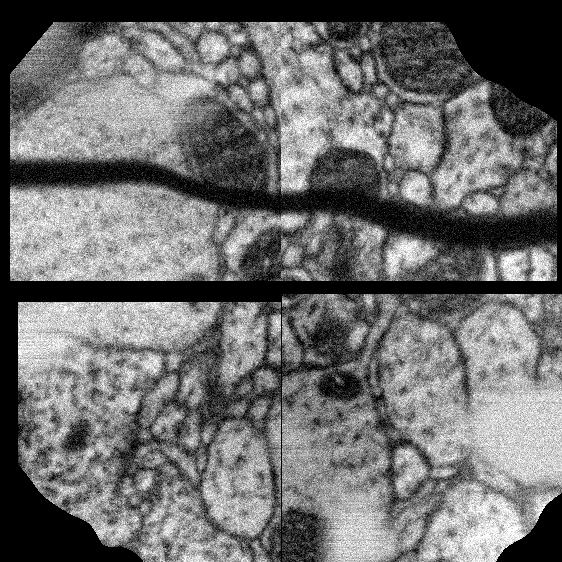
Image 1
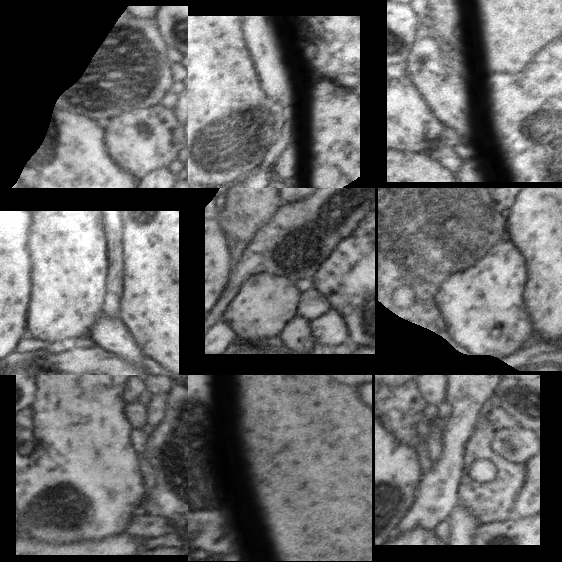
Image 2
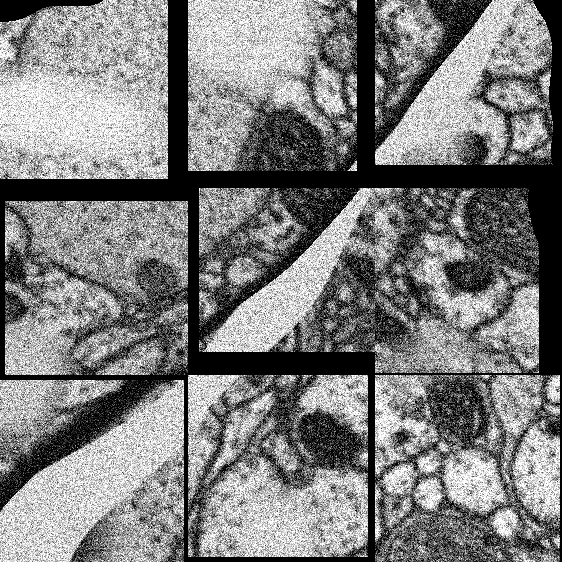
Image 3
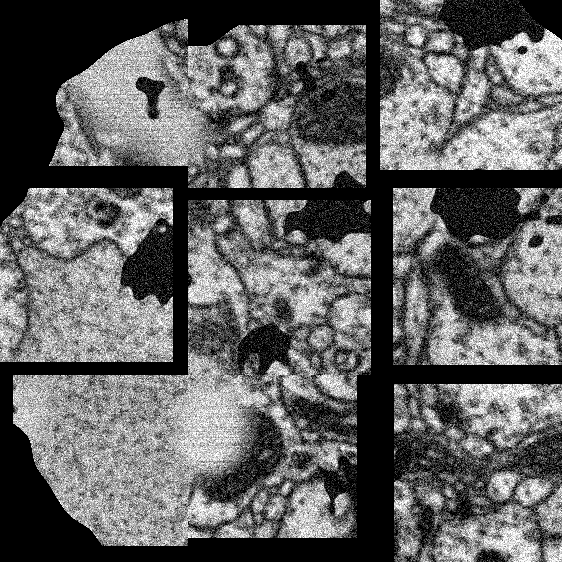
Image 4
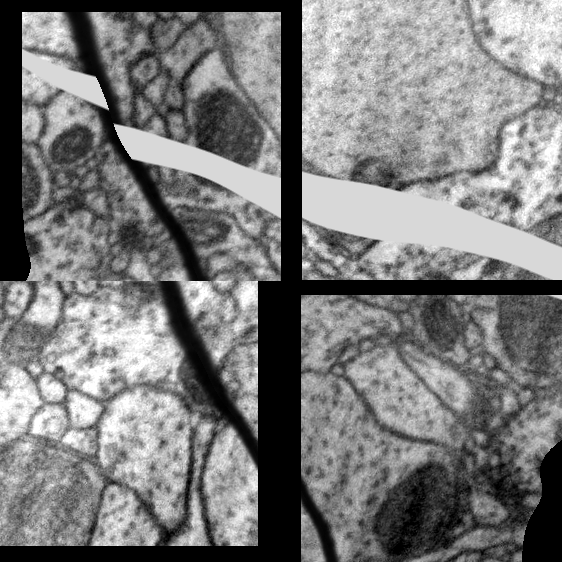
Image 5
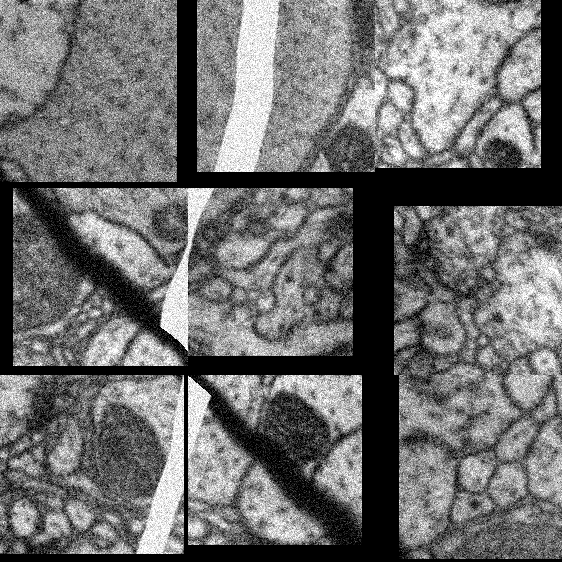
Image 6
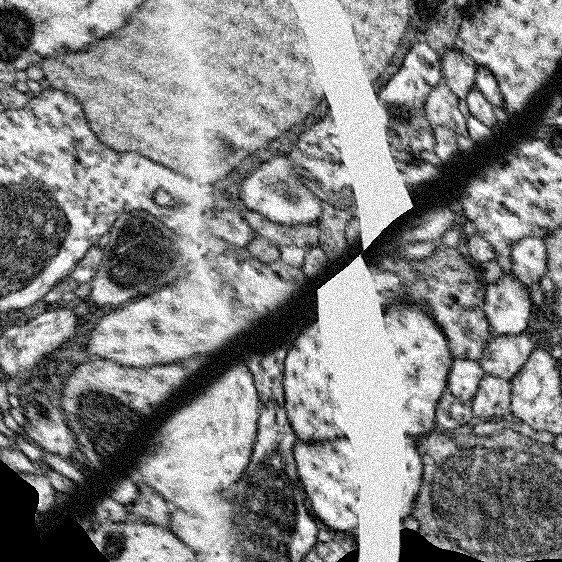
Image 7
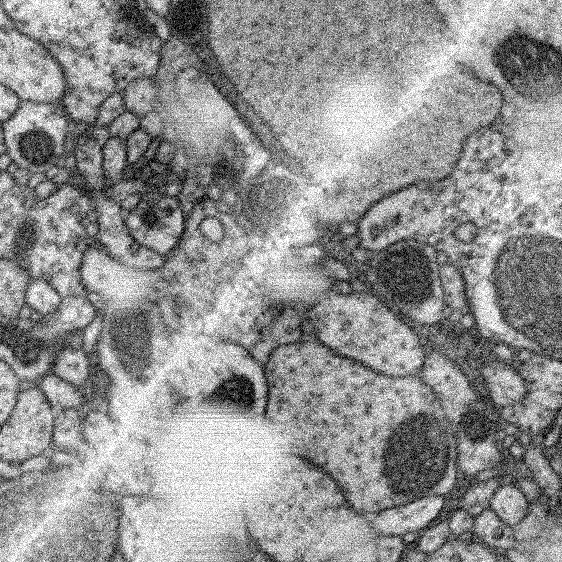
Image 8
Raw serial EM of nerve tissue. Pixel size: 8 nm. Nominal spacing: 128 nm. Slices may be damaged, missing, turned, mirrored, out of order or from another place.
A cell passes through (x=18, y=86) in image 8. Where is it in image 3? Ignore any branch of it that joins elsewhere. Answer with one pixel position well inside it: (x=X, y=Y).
(x=523, y=33)

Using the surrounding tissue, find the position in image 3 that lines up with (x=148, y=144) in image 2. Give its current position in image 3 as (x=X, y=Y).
(x=454, y=285)

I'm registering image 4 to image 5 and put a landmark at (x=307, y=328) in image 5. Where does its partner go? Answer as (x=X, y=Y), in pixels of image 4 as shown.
(x=304, y=301)

